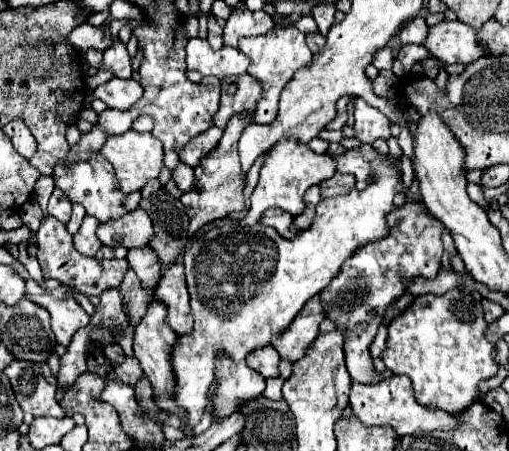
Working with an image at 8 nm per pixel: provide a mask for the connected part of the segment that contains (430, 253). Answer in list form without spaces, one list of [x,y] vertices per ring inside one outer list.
[[[407,201],[403,207],[387,215],[387,225],[391,227],[387,239],[359,247],[359,251],[343,263],[339,275],[335,275],[323,293],[319,293],[323,307],[329,309],[327,317],[337,325],[337,329],[347,331],[347,339],[343,343],[345,363],[351,379],[357,383],[377,383],[383,379],[383,375],[373,369],[369,345],[375,339],[385,309],[407,291],[405,281],[413,277],[435,279],[441,267],[443,223],[425,213],[423,205]]]

